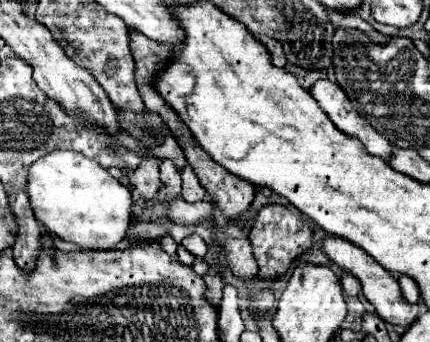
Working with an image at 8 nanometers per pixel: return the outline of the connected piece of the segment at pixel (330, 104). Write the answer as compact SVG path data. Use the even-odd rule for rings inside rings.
M318 79L310 87L310 93L324 109L324 113L328 113L334 125L344 133L358 137L370 155L378 155L382 159L388 159L392 155L392 145L384 137L380 137L380 133L376 133L376 129L360 113L352 109L348 97L336 83L328 79Z

